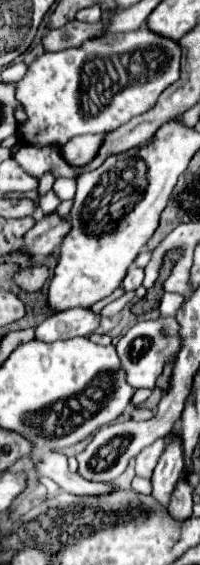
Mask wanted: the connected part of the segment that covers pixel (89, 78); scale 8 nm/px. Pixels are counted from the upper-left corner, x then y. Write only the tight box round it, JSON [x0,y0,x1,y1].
[16,26,180,146]

